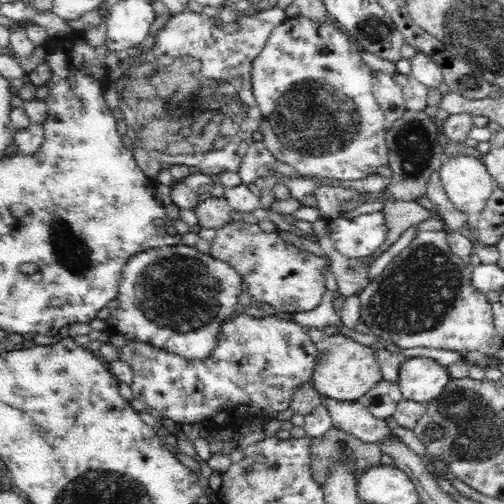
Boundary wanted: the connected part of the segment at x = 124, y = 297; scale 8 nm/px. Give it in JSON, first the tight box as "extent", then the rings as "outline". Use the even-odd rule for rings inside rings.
{"extent":[106,244,245,360],"outline":[[[178,244],[140,252],[124,264],[120,279],[118,308],[112,309],[106,323],[112,333],[125,336],[128,341],[148,343],[156,349],[184,358],[202,360],[216,346],[221,324],[236,313],[238,295],[245,284],[241,274],[227,262],[202,254],[195,247]]]}

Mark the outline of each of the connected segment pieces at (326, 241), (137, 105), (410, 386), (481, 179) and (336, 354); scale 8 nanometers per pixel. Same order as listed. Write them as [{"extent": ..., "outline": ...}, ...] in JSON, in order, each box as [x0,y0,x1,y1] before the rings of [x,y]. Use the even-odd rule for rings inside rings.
[{"extent":[318,237,372,298],"outline":[[[320,237],[318,242],[331,262],[331,270],[337,280],[337,291],[344,296],[350,298],[358,289],[368,282],[368,267],[372,262],[359,262],[356,259],[348,259],[343,256],[340,251],[334,247],[334,242],[330,237]]]},{"extent":[123,7,287,175],"outline":[[[273,7],[267,10],[261,10],[254,15],[246,16],[244,12],[237,12],[237,19],[231,23],[223,23],[220,17],[210,17],[204,13],[196,13],[190,10],[184,11],[182,14],[171,16],[164,26],[155,35],[155,43],[153,48],[148,49],[144,54],[139,57],[135,57],[133,63],[130,64],[130,68],[127,70],[129,80],[126,83],[126,88],[123,90],[123,100],[130,106],[132,111],[136,112],[136,123],[134,124],[135,132],[132,132],[130,128],[130,138],[134,138],[134,142],[138,147],[141,147],[147,152],[151,153],[151,156],[158,160],[162,166],[168,167],[170,165],[185,165],[192,171],[211,175],[220,175],[222,172],[238,172],[240,170],[240,164],[242,164],[242,158],[244,154],[248,152],[248,148],[255,142],[252,135],[259,130],[259,126],[262,120],[261,111],[259,106],[255,102],[252,90],[251,70],[252,62],[256,56],[260,54],[260,51],[268,38],[276,28],[280,26],[287,19],[284,9],[280,7]]]},{"extent":[397,357,451,403],"outline":[[[410,357],[401,361],[397,384],[404,399],[427,403],[442,393],[451,379],[447,367],[434,359]]]},{"extent":[439,156,496,220],"outline":[[[448,156],[439,170],[443,188],[452,204],[475,220],[496,187],[484,162],[474,156]]]},{"extent":[311,335,383,402],"outline":[[[326,335],[318,343],[318,356],[311,378],[314,389],[323,397],[344,402],[357,401],[383,379],[374,349],[360,344],[346,335]]]}]

